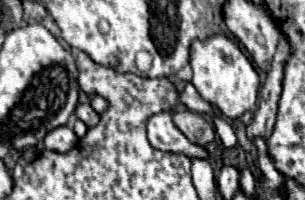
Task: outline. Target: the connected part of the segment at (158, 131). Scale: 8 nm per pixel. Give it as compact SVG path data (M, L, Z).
M156 113L148 119L146 125L148 141L154 149L170 151L170 153L184 153L188 157L206 157L208 153L204 147L190 143L180 129L172 123L172 113Z

